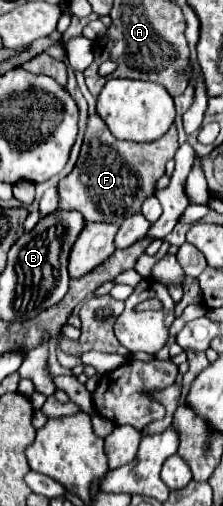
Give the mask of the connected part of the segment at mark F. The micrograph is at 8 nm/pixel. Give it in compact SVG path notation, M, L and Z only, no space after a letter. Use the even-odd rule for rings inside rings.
M97 114L89 116L79 160L73 172L59 182L59 208L79 210L87 222L121 224L127 216L141 212L141 204L155 192L157 180L165 174L165 164L175 156L177 148L175 126L169 128L163 140L137 144L117 140Z

